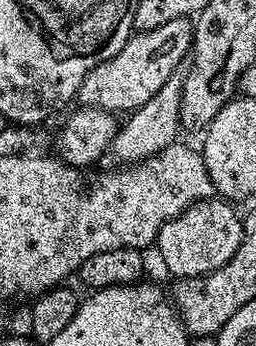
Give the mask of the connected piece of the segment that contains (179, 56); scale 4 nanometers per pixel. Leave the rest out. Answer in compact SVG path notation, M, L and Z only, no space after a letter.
M178 18L169 20L169 24L161 24L161 28L132 33L117 56L109 56L109 60L97 64L97 68L85 76L77 95L78 101L83 101L80 103L84 107L109 110L116 116L122 115L122 110L130 112L141 108L154 94L161 92L165 80L184 65L193 46L187 38L187 30L192 25L191 18Z

